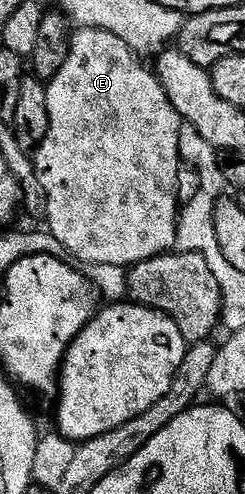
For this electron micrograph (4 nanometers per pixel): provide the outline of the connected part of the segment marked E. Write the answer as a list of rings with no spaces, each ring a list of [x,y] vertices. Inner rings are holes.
[[[77,28],[71,34],[68,43],[68,58],[66,63],[62,63],[62,71],[58,71],[58,75],[54,75],[54,79],[47,82],[46,107],[50,111],[50,131],[46,131],[46,139],[42,139],[42,143],[34,151],[36,174],[42,187],[46,187],[46,199],[48,200],[46,229],[47,232],[54,235],[54,239],[58,239],[58,243],[62,243],[64,252],[69,258],[77,257],[77,259],[72,259],[77,262],[84,261],[85,266],[114,263],[131,267],[146,259],[156,257],[159,253],[169,252],[176,243],[178,202],[181,200],[179,193],[180,164],[182,164],[178,139],[182,122],[178,111],[174,111],[174,107],[155,72],[149,66],[147,69],[140,61],[143,60],[138,54],[130,47],[126,47],[126,43],[122,43],[122,39],[110,35],[110,31]]]

